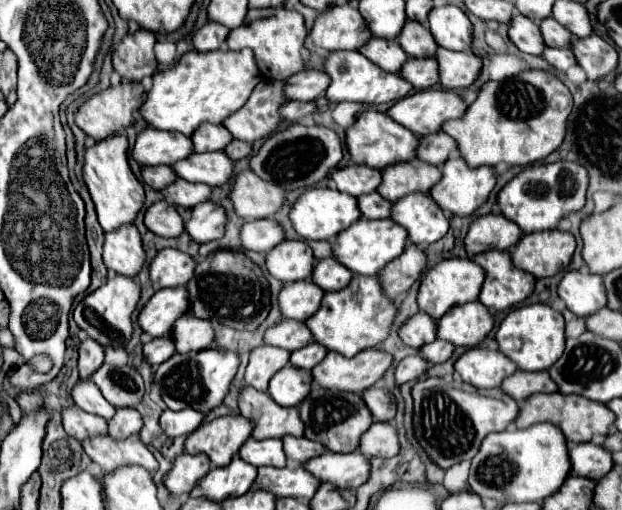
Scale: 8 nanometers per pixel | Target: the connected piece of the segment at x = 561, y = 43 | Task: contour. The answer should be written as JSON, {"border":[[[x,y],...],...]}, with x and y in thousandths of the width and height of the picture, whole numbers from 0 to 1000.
{"border":[[[875,35],[868,43],[868,67],[875,75],[878,90],[897,90],[897,94],[913,94],[920,67],[897,47],[891,35]]]}

